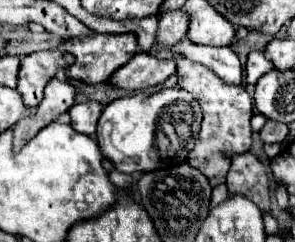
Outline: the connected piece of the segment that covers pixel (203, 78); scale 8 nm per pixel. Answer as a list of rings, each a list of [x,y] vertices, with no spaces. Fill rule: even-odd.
[[[176,58],[176,76],[178,86],[190,92],[196,102],[200,102],[204,114],[202,130],[198,134],[194,150],[188,154],[188,162],[190,166],[202,170],[212,186],[224,184],[230,170],[230,158],[224,154],[242,154],[252,146],[252,98],[248,96],[244,86],[230,86],[222,82],[222,78],[218,78],[212,70],[206,70],[206,66],[194,64],[188,58]]]

